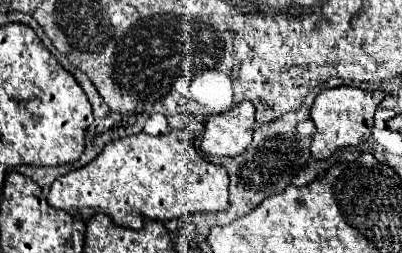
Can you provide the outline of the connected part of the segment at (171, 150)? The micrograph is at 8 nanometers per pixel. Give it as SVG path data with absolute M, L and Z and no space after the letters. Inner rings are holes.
M169 131L155 137L139 133L111 141L89 165L57 177L47 203L83 221L103 213L129 229L139 229L145 219L165 223L197 211L225 211L229 207L227 171L223 165L205 161L191 141L189 131Z

